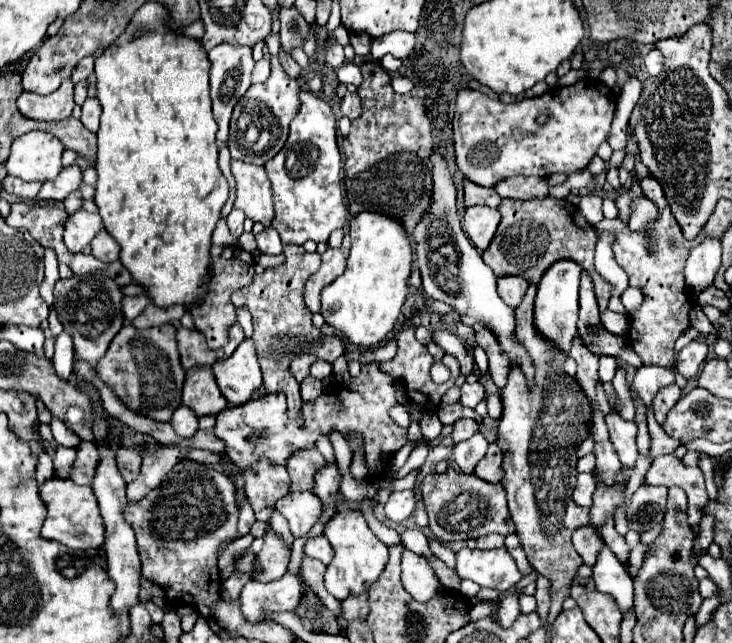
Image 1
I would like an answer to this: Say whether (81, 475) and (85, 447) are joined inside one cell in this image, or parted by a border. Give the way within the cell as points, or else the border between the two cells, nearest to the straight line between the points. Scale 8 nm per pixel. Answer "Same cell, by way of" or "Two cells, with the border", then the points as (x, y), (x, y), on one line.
Same cell, by way of (81, 462)

